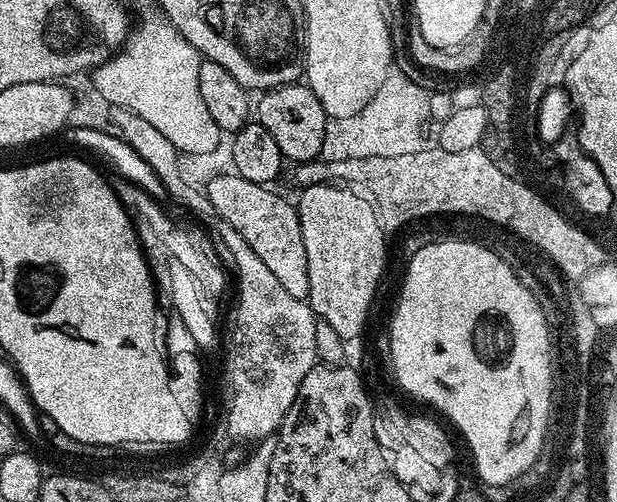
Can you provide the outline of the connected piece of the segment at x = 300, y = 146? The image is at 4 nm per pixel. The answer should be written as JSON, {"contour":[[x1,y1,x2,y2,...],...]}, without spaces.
{"contour":[[281,86,265,91,259,98,262,99,256,102,256,121,272,132,276,144,280,144,283,159,290,161,291,158,294,164,315,161,322,153,328,119,320,100,316,100,309,86]]}

